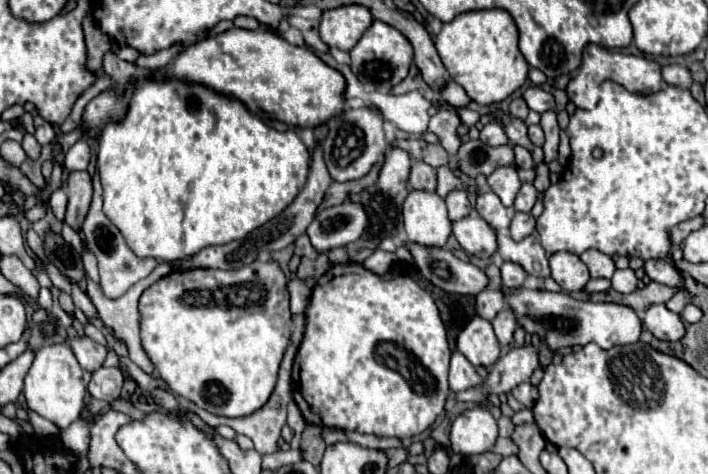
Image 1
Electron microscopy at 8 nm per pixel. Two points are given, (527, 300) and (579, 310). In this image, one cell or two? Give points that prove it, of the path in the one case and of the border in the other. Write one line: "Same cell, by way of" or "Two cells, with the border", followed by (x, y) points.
Same cell, by way of (552, 305)

